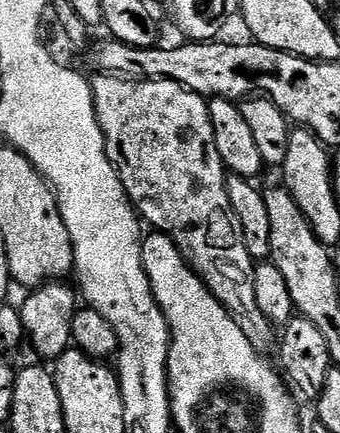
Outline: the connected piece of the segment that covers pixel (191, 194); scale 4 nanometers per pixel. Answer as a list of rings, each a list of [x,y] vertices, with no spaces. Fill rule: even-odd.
[[[97,74],[94,77],[91,80],[93,110],[105,135],[105,153],[120,176],[121,185],[129,195],[129,202],[138,217],[146,225],[149,223],[150,229],[170,236],[186,264],[208,286],[210,294],[237,319],[243,334],[247,334],[254,344],[264,346],[269,340],[271,325],[255,302],[255,286],[251,275],[255,262],[243,246],[227,198],[227,169],[219,158],[219,150],[215,150],[209,100],[174,80],[135,80],[116,74]]]

